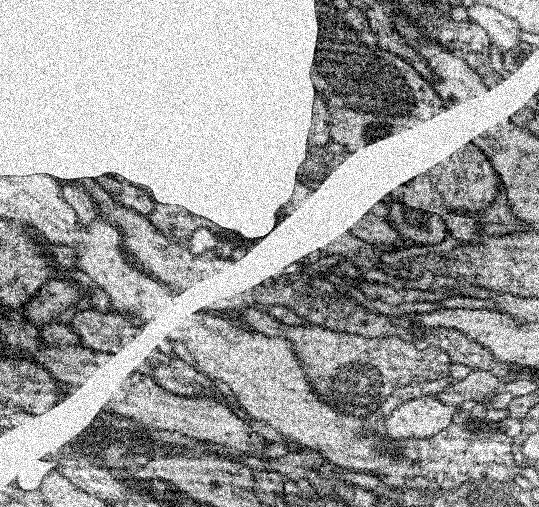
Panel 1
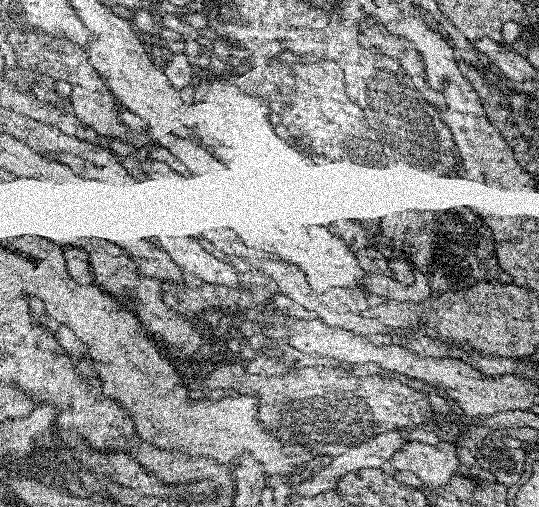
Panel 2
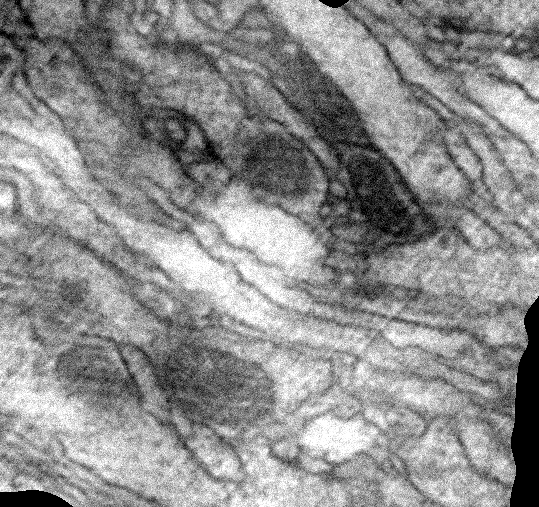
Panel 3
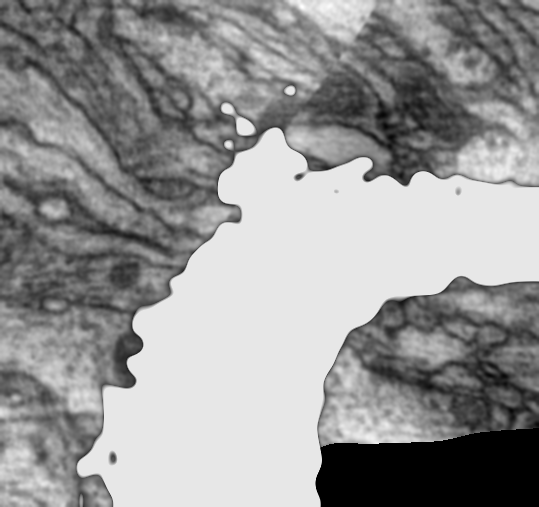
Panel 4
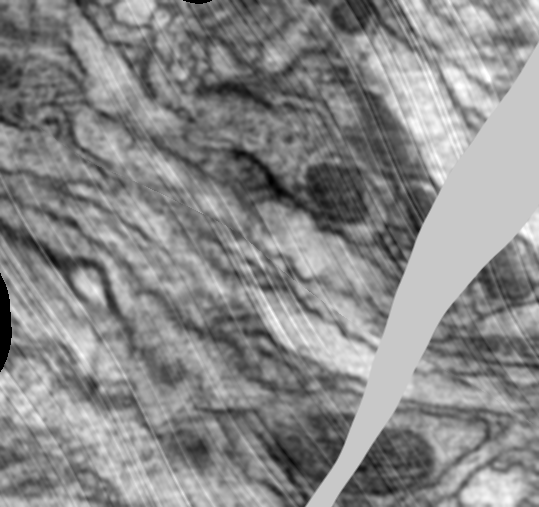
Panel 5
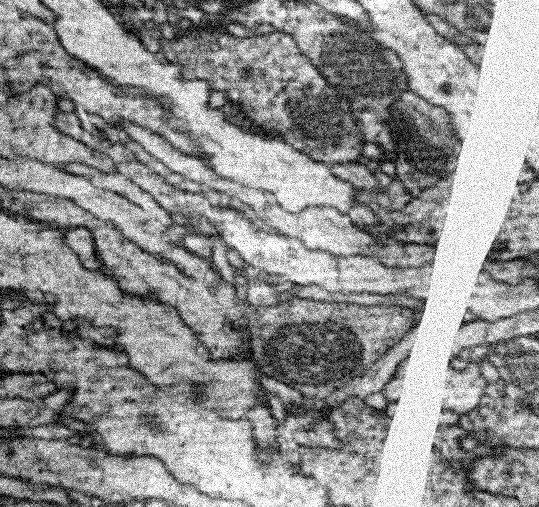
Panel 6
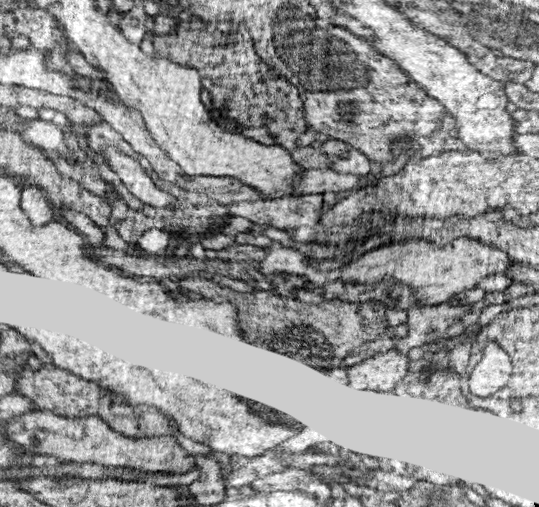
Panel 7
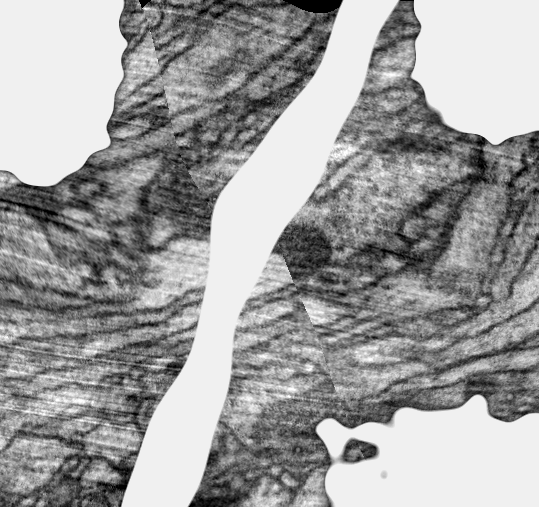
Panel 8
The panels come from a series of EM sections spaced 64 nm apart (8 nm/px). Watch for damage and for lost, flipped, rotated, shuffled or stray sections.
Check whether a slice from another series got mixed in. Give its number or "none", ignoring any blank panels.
none

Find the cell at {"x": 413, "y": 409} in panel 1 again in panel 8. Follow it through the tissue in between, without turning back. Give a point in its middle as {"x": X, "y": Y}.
{"x": 117, "y": 442}

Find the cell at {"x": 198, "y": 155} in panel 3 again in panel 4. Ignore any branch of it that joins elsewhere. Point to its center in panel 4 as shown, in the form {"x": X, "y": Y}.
{"x": 166, "y": 106}

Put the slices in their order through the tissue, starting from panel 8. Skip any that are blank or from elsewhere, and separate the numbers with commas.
8, 4, 3, 5, 6, 2, 7, 1

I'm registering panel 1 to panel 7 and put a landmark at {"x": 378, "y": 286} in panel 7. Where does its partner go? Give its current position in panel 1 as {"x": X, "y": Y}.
{"x": 443, "y": 337}

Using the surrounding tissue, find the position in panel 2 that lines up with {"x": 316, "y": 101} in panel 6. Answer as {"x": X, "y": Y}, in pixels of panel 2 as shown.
{"x": 360, "y": 137}

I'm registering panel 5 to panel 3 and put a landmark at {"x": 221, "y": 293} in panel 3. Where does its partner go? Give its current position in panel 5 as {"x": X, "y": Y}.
{"x": 327, "y": 348}

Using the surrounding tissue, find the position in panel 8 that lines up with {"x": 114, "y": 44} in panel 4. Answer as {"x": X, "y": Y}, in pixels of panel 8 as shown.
{"x": 479, "y": 184}

